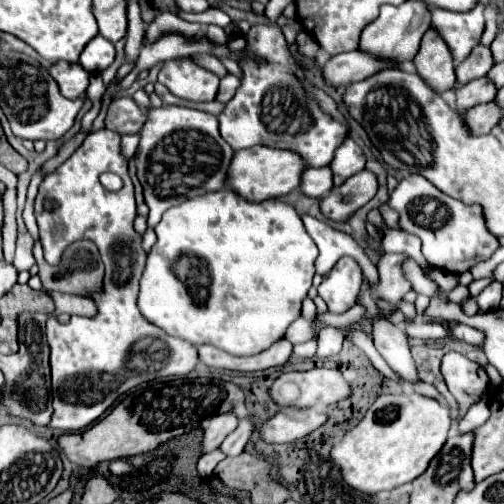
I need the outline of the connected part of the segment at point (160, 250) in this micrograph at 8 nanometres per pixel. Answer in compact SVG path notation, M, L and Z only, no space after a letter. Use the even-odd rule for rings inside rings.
M223 188L195 196L167 210L155 226L157 244L151 248L141 278L139 310L155 326L195 346L213 344L229 354L259 354L281 340L293 320L301 316L301 300L315 274L315 242L305 232L301 216L289 202L269 198L251 202Z

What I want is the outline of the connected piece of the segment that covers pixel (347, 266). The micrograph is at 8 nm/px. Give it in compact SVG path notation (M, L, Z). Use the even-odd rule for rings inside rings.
M341 258L319 286L319 296L325 300L327 310L335 314L347 312L359 294L363 272L353 258Z

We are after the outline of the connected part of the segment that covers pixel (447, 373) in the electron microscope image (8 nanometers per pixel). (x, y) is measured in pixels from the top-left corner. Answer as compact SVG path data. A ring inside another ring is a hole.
M447 352L443 356L441 372L445 376L449 392L455 396L459 404L459 420L461 420L461 410L467 410L471 404L475 404L487 390L489 376L479 364L461 358L459 352Z

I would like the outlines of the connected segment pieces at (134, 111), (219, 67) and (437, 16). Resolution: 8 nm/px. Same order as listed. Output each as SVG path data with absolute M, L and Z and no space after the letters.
M117 98L109 104L105 128L119 134L137 134L147 120L147 114L135 104L133 98Z
M193 54L191 56L197 64L201 64L203 68L207 68L207 70L211 70L211 72L215 72L217 76L223 76L223 74L227 74L227 70L223 68L223 64L215 58L215 56L209 56L209 54Z
M483 4L475 6L475 10L469 12L449 12L449 10L431 8L433 28L443 36L457 62L465 60L473 50L473 46L481 42L483 24L485 24L483 8L485 8Z

